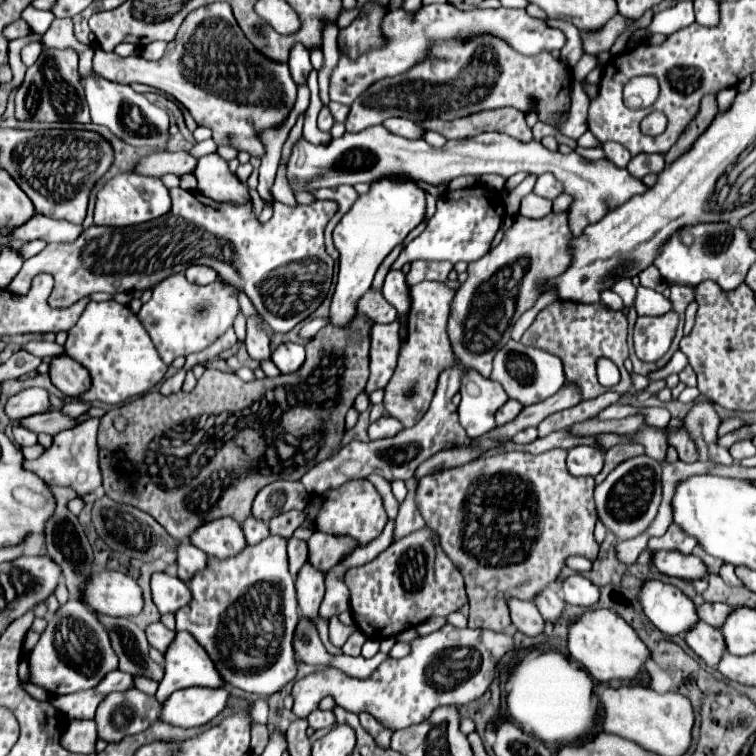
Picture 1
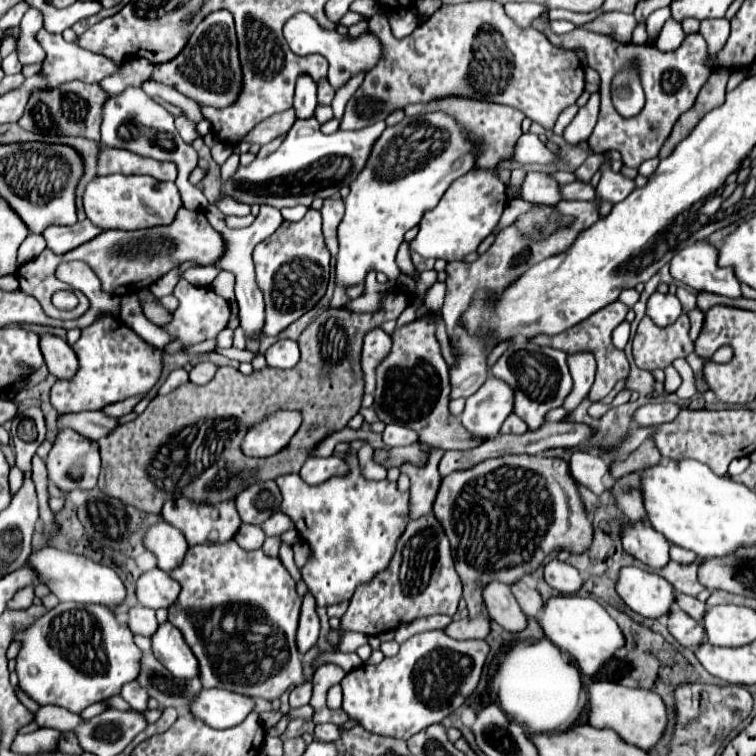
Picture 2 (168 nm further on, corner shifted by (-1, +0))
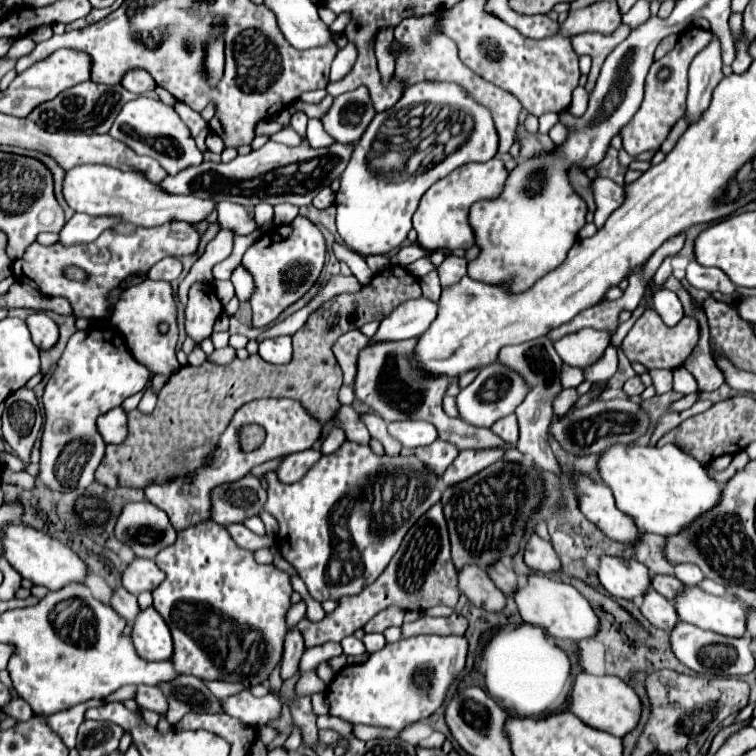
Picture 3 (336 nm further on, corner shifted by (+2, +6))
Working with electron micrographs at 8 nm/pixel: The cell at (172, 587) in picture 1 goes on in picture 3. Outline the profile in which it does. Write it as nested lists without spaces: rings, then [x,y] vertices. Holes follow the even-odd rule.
[[[134,558],[122,572],[122,586],[132,594],[156,588],[160,580],[164,580],[164,572],[160,572],[156,562],[148,558]]]

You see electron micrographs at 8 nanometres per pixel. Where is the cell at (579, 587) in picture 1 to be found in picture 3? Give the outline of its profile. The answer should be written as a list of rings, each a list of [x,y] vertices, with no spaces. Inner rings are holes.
[[[532,534],[524,546],[524,562],[542,574],[552,574],[560,570],[560,560],[552,548],[552,544],[538,534]]]

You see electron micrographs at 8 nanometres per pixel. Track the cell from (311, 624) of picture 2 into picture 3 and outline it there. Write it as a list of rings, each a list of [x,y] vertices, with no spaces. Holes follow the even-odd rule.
[[[288,632],[286,634],[286,642],[284,642],[284,652],[282,652],[282,668],[280,668],[280,676],[282,680],[288,680],[290,676],[294,676],[298,672],[298,664],[304,652],[304,640],[300,636],[300,632]]]

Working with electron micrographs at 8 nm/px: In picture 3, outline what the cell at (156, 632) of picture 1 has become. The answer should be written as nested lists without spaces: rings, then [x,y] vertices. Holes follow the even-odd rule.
[[[116,588],[116,590],[112,592],[110,606],[112,606],[120,616],[124,616],[124,620],[126,620],[128,624],[136,618],[136,612],[140,612],[140,606],[138,606],[138,602],[136,602],[136,596],[130,594],[130,592],[124,590],[124,588]]]

